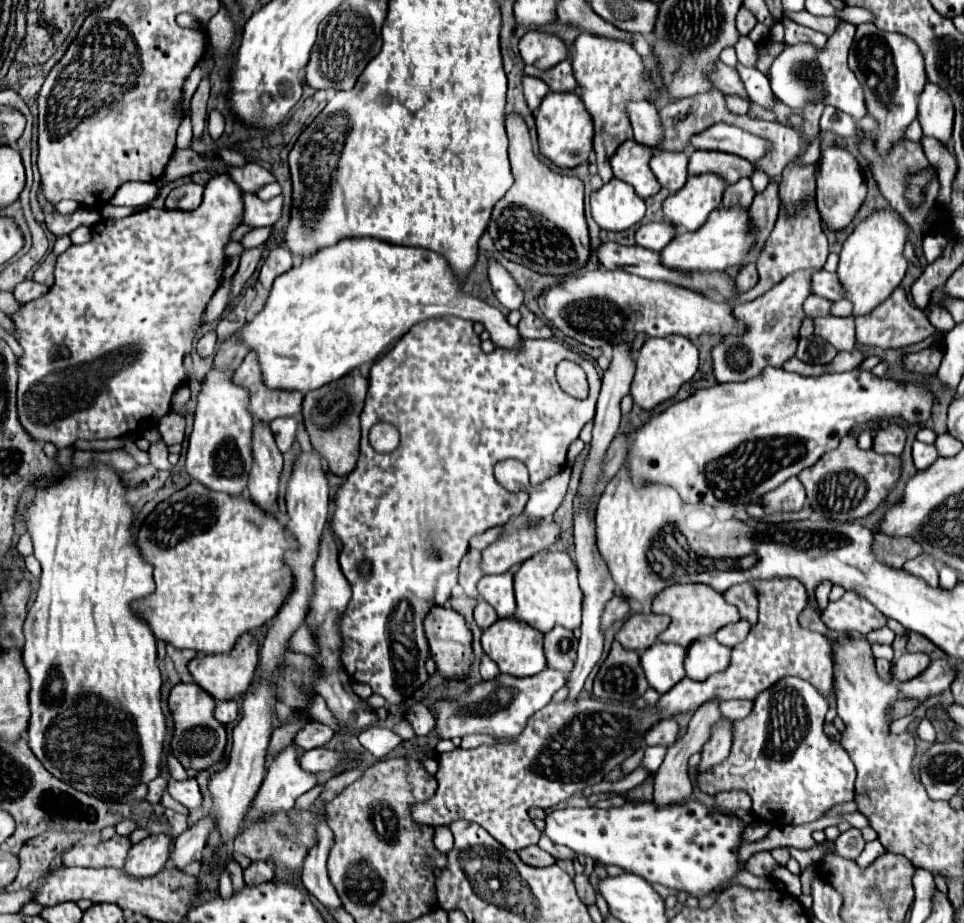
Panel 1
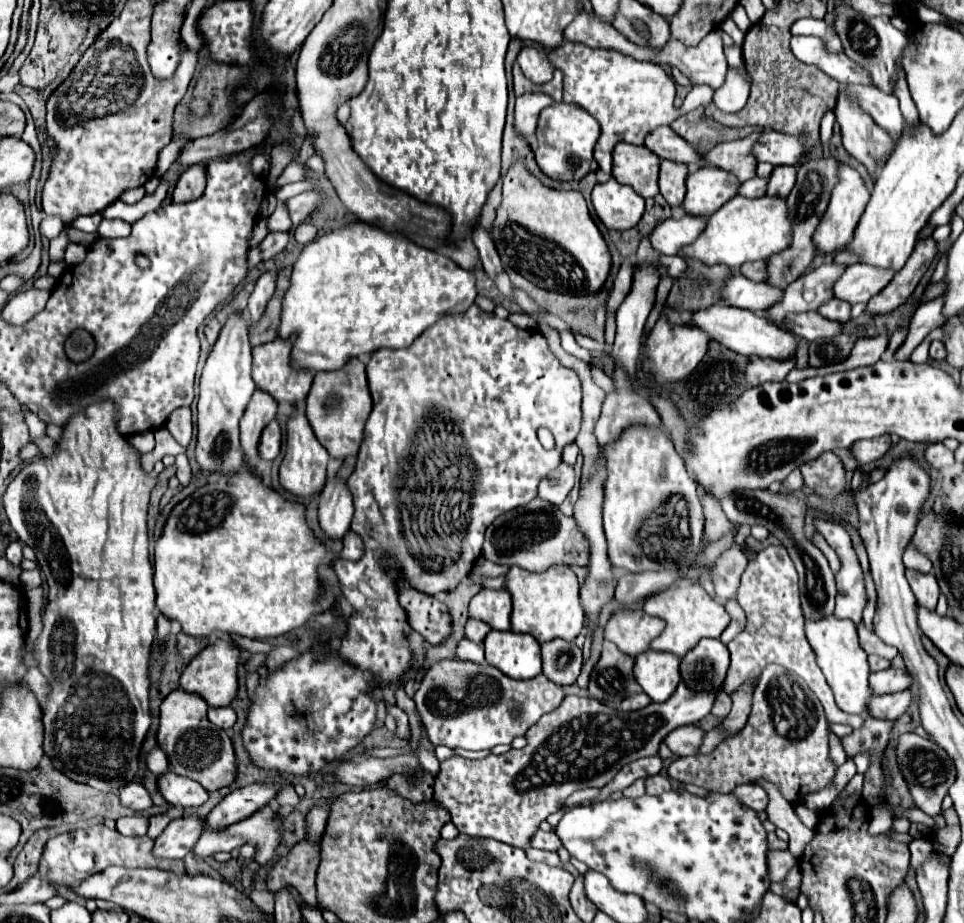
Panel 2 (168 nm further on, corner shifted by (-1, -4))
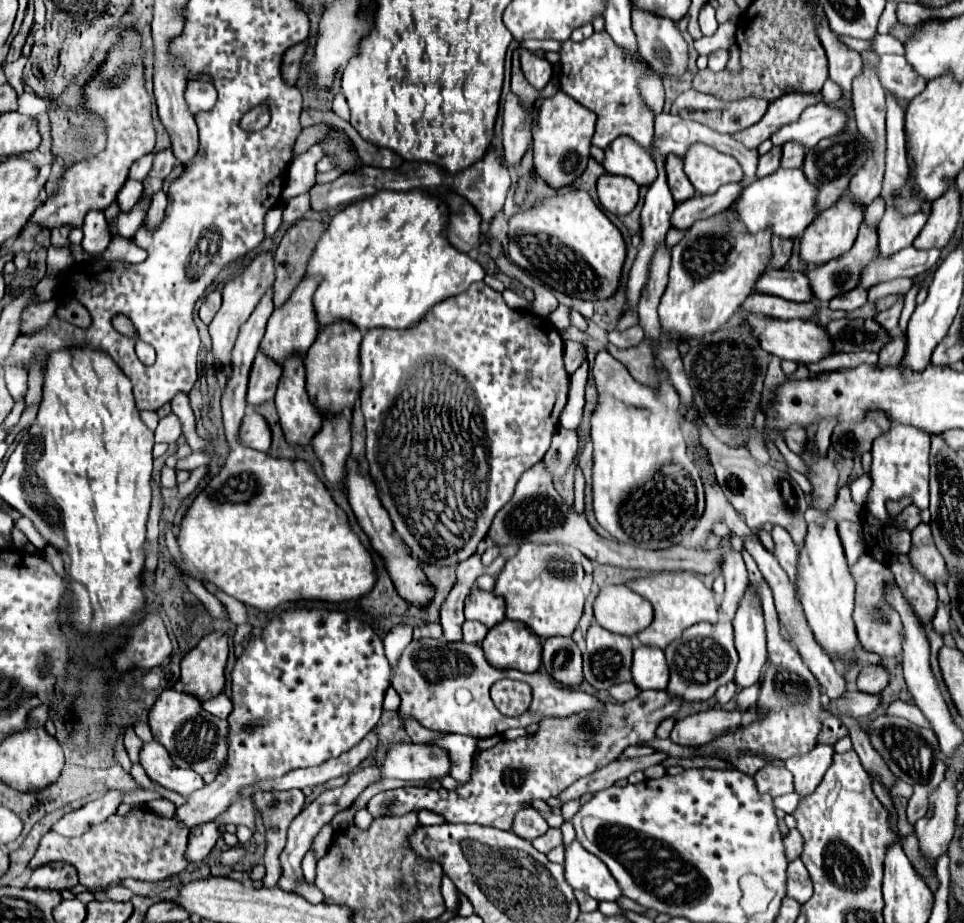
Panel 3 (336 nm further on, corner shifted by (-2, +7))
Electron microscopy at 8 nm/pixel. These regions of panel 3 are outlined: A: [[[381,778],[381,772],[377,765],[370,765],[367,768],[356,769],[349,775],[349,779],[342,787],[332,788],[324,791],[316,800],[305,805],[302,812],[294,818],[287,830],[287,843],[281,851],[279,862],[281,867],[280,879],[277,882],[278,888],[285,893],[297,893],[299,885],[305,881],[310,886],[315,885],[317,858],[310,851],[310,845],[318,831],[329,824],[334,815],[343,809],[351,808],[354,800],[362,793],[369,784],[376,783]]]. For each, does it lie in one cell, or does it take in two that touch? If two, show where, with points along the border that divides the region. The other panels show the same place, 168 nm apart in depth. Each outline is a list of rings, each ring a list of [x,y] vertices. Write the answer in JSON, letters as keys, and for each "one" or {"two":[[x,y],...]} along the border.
{"A":{"two":[[309,851],[300,862],[305,880]]}}

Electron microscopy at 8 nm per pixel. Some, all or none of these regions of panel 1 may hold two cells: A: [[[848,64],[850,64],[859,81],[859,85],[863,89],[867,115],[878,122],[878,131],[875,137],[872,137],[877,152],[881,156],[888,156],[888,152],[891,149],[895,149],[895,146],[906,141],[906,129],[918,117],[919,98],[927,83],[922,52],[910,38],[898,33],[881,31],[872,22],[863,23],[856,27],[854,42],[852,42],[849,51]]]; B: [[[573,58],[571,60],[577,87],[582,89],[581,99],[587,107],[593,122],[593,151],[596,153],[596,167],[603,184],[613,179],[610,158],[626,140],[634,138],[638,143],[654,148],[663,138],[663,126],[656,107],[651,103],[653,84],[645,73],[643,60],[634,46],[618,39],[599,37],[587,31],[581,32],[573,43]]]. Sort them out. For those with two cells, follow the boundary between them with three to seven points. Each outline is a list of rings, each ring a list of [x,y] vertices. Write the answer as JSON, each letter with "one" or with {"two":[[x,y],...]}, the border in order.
{"A":"one","B":{"two":[[650,99],[633,99],[625,104],[633,137]]}}

